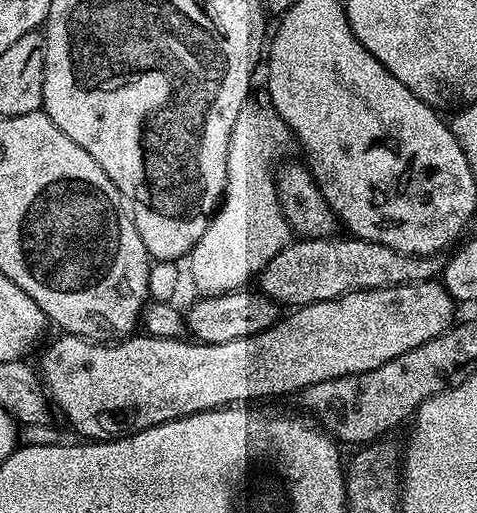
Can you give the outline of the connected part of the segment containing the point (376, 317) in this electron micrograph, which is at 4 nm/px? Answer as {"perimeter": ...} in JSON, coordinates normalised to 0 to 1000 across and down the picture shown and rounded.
{"perimeter":[[[906,546],[883,554],[857,554],[855,558],[818,558],[797,565],[742,565],[719,573],[698,585],[673,585],[646,596],[629,596],[612,602],[604,620],[587,618],[562,643],[549,643],[505,663],[480,663],[472,671],[438,671],[436,667],[411,667],[386,663],[384,659],[321,659],[306,647],[285,649],[281,655],[258,655],[247,663],[193,663],[182,655],[134,649],[90,690],[90,700],[78,712],[78,729],[86,739],[86,750],[105,782],[140,813],[138,828],[159,848],[168,846],[174,858],[216,858],[226,850],[264,850],[285,838],[321,834],[340,823],[361,823],[373,815],[394,815],[398,807],[419,807],[432,799],[455,799],[486,788],[518,788],[524,776],[585,776],[591,768],[618,768],[642,762],[646,752],[662,752],[681,741],[698,741],[734,729],[763,729],[782,717],[799,717],[816,702],[891,671],[899,663],[935,651],[941,637],[956,626],[954,602],[958,591],[945,571],[918,548]]]}

